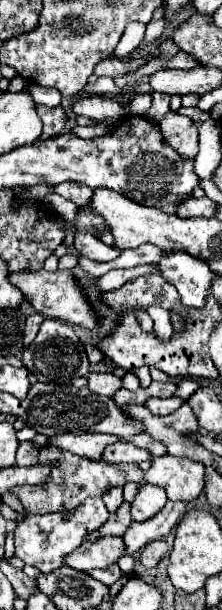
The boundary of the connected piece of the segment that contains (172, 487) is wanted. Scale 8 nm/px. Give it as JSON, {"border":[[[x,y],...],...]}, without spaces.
{"border":[[[156,457],[146,471],[146,483],[166,491],[170,501],[196,501],[204,489],[204,465],[184,457]]]}

